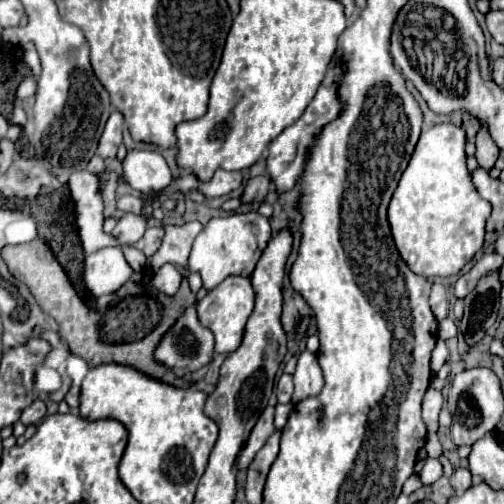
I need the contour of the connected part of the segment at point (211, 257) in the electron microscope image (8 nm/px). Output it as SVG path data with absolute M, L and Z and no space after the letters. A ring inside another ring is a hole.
M246 212L246 214L228 214L212 218L206 228L200 232L200 236L194 240L192 252L190 252L190 264L188 270L196 270L202 276L202 282L206 290L212 290L228 276L250 276L254 272L254 266L258 258L262 256L264 248L270 240L270 220L258 212Z

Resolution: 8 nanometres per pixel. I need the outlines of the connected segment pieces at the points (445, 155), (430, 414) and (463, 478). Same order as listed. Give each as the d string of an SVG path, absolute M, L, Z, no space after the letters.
M434 124L424 130L388 206L396 248L414 274L426 278L458 274L484 246L484 228L492 206L476 192L464 148L462 126Z
M428 388L424 402L422 402L422 418L426 422L428 432L436 432L438 430L438 414L442 408L442 392L436 388Z
M456 468L456 472L450 476L450 484L454 486L456 494L466 492L472 486L472 478L470 478L470 470L466 468Z

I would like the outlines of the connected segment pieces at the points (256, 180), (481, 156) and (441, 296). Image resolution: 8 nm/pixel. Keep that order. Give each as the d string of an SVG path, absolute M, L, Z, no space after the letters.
M254 176L248 180L246 188L244 188L244 194L242 194L242 202L262 202L270 190L270 176Z
M482 122L480 130L476 132L476 160L484 170L490 170L498 160L498 156L500 156L500 148L492 140L486 122Z
M442 284L432 286L430 306L432 306L432 312L434 312L436 320L444 320L448 316L448 296L446 296L446 290L444 290Z

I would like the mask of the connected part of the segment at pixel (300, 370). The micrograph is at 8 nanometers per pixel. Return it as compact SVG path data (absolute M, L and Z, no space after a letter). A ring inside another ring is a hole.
M304 350L298 356L298 366L294 372L294 396L292 396L292 404L298 404L304 398L310 396L318 396L322 386L324 386L324 374L322 368L316 360L316 354Z

